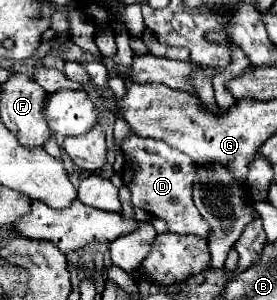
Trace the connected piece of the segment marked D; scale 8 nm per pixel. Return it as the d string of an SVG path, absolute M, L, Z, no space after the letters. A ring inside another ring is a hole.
M135 133L123 139L121 153L125 157L123 183L131 191L133 207L139 207L149 215L163 219L167 223L169 233L197 235L201 239L209 239L211 227L201 217L199 209L193 203L191 187L199 179L199 167L195 165L193 159L189 159L185 153L169 147L163 141L155 141L155 139L147 141Z

